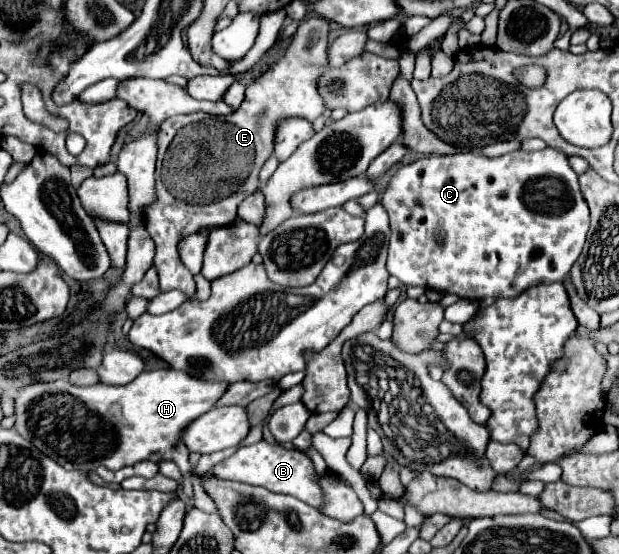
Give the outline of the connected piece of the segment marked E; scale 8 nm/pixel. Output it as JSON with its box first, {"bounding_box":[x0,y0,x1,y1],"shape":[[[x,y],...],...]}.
{"bounding_box":[145,16,329,296],"shape":[[[309,16],[297,28],[285,56],[257,76],[249,86],[243,100],[243,106],[229,116],[211,116],[205,112],[181,114],[167,118],[157,132],[157,170],[155,170],[155,194],[157,200],[145,206],[145,226],[149,236],[155,242],[155,260],[161,290],[181,290],[189,296],[195,294],[193,274],[183,266],[177,254],[179,238],[187,234],[199,232],[197,228],[209,226],[225,226],[237,220],[237,206],[253,192],[259,190],[259,170],[265,160],[273,154],[273,134],[279,120],[287,116],[299,116],[307,120],[315,120],[323,114],[325,102],[317,90],[317,80],[327,72],[327,36],[329,36],[329,20],[319,16]]]}

